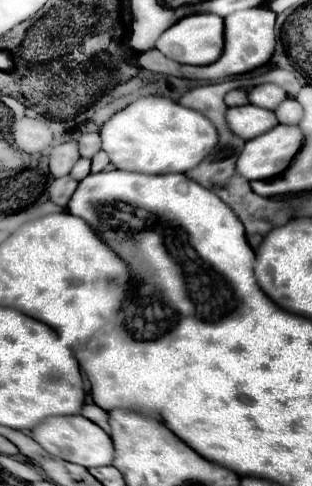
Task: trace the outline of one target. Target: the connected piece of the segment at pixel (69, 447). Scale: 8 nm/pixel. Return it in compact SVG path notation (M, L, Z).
M75 415L75 417L49 417L47 421L43 421L43 425L37 425L33 431L33 439L53 457L83 465L87 469L91 467L103 467L103 465L111 465L113 463L113 443L109 439L109 435L95 425L93 421Z

